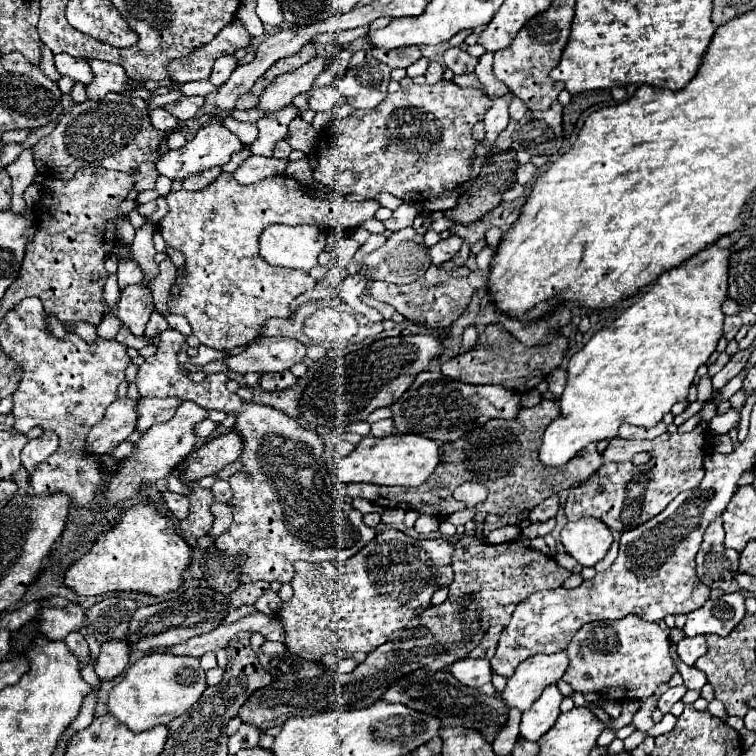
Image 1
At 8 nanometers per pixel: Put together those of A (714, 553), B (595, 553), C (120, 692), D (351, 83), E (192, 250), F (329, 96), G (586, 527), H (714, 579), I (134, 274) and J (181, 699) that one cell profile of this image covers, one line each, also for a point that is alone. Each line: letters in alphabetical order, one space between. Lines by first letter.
A H
B G
C J
D
E
F
I

